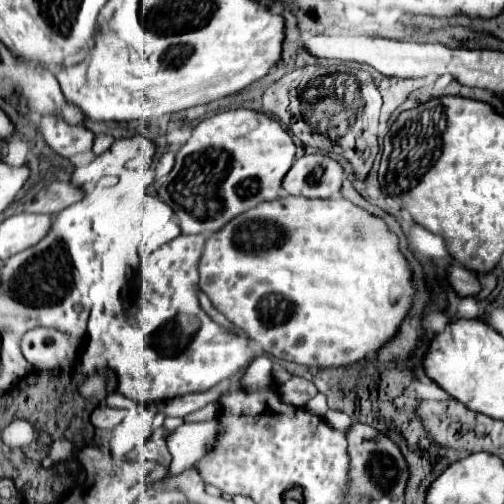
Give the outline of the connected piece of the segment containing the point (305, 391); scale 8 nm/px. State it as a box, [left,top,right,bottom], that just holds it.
[279,376,319,406]

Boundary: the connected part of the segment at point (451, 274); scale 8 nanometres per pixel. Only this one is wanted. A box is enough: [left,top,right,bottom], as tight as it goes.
[447,264,479,296]

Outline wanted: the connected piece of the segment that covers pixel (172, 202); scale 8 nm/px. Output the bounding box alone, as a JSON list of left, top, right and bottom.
[157,110,295,234]

